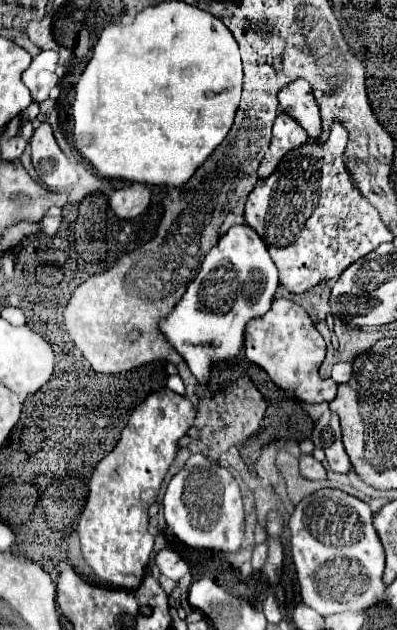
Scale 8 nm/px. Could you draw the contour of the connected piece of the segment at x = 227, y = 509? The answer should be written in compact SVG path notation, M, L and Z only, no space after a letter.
M193 454L183 470L171 478L163 498L163 512L171 532L191 548L233 552L241 546L245 520L239 484L227 468L211 464L201 454Z

